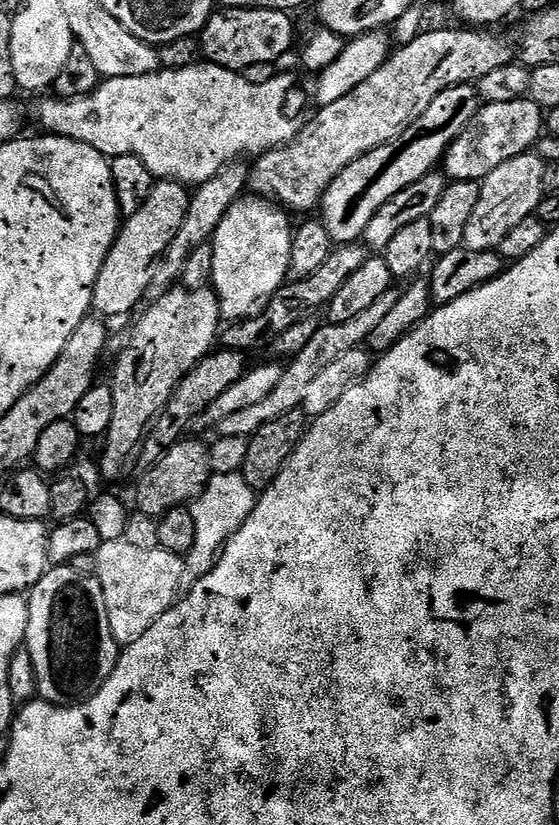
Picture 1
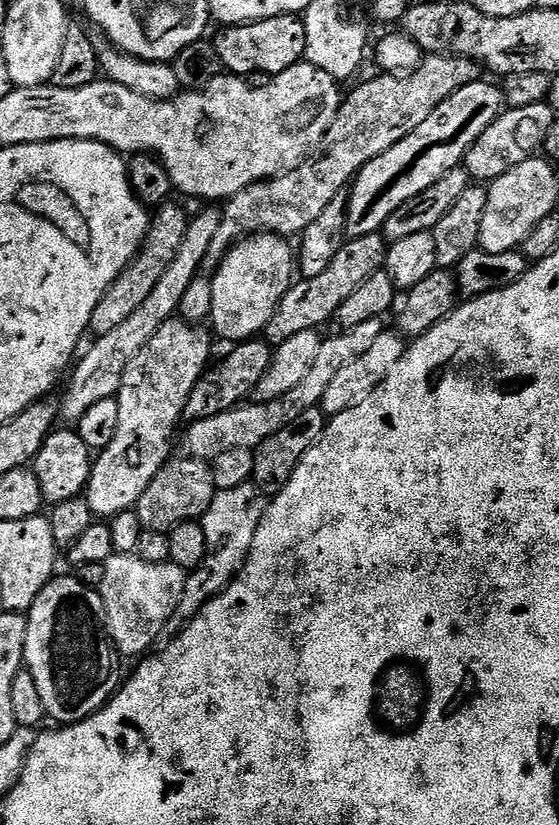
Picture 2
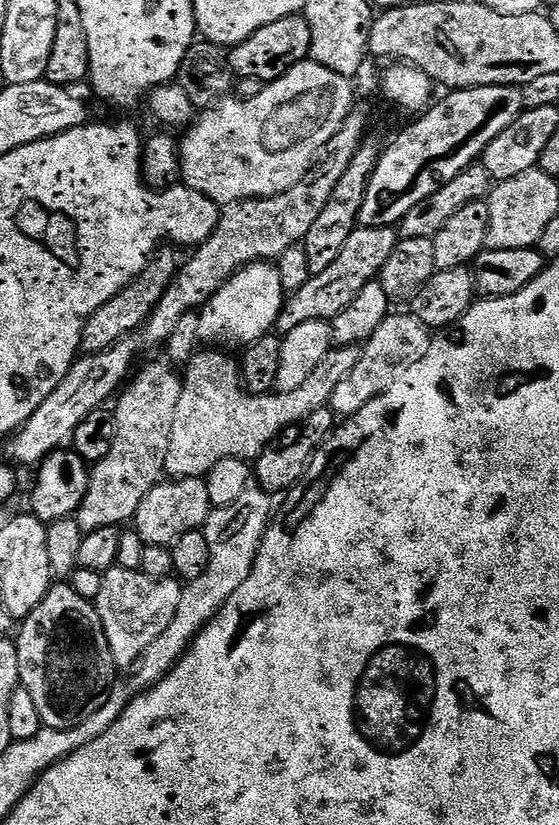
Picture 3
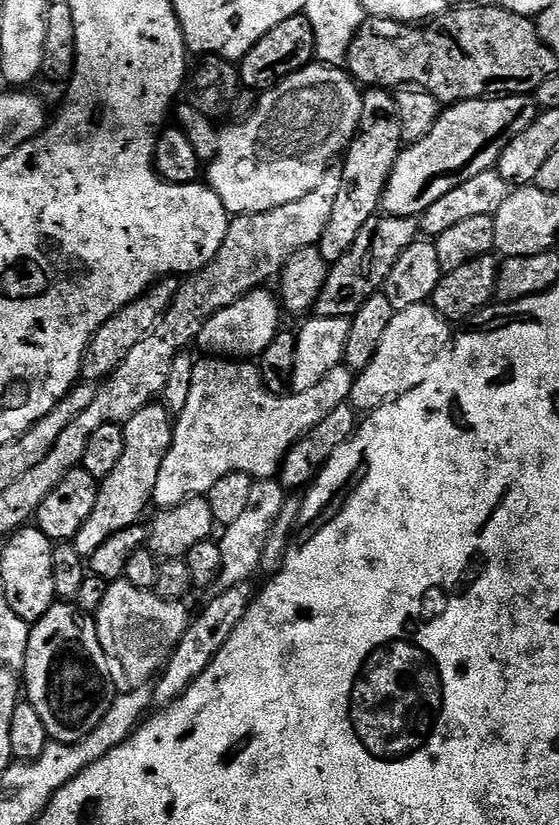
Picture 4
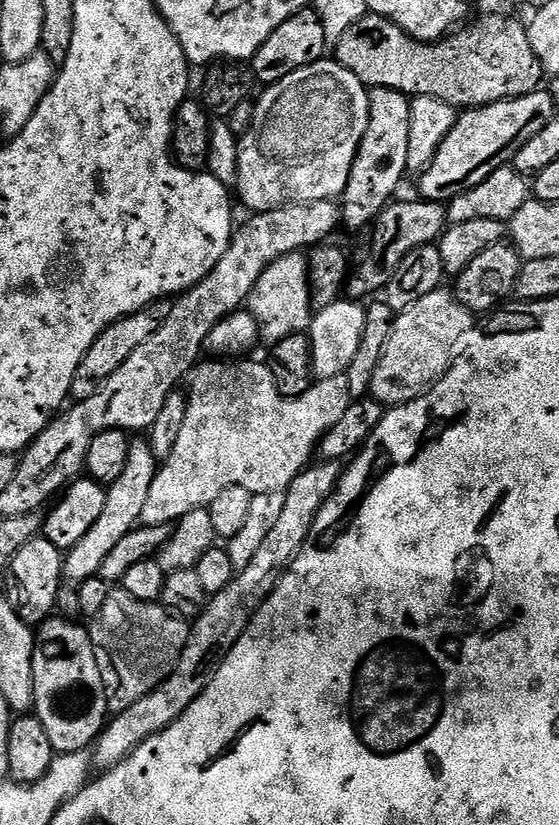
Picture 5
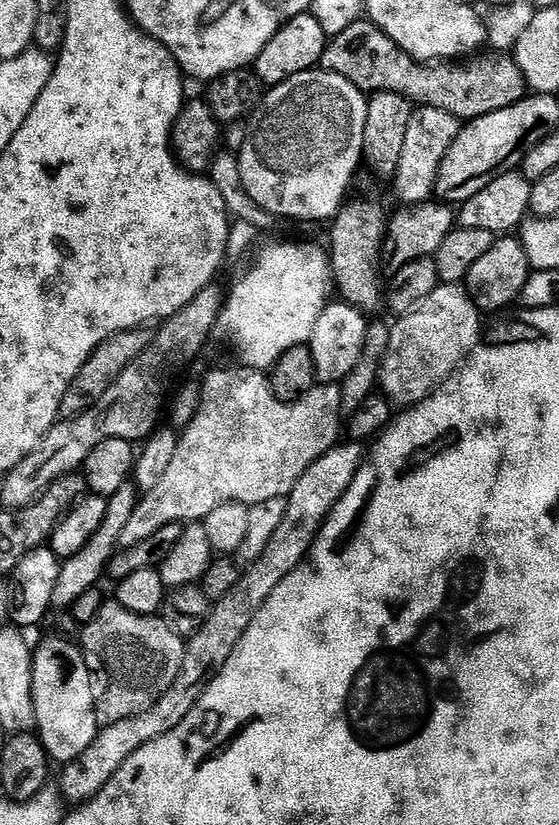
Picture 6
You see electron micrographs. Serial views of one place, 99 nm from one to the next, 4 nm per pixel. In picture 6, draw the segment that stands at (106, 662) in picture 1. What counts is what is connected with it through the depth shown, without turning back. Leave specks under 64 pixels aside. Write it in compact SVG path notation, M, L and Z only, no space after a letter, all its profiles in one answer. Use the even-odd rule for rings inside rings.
M52 634L49 640L35 645L32 658L32 697L36 711L36 732L49 757L57 765L77 760L94 742L98 731L96 722L97 689L92 689L92 672L85 653L76 644L59 641Z

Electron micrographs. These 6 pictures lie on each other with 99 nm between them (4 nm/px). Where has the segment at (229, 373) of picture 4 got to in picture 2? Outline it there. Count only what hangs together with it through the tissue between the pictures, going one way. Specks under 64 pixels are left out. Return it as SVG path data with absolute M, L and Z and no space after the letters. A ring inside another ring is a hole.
M370 318L370 322L362 322L362 326L354 326L354 330L329 335L329 340L328 337L321 339L318 358L314 358L314 366L310 366L310 374L306 374L306 378L302 378L302 382L298 382L298 386L294 386L290 394L265 404L248 402L243 406L231 408L228 412L214 414L212 418L191 421L187 425L187 455L211 462L218 458L218 454L223 454L226 450L242 450L243 448L255 450L259 444L266 442L266 438L270 438L270 434L294 422L294 418L298 418L302 410L317 407L322 394L326 394L326 386L330 386L338 370L342 370L342 366L350 366L354 358L362 358L362 354L366 354L366 350L374 346L374 338L378 338L386 330L384 323L385 321L381 318Z

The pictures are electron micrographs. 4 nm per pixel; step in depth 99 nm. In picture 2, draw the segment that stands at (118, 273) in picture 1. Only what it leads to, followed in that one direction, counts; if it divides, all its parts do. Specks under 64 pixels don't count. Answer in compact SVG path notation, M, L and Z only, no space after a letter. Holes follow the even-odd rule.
M169 202L163 208L155 209L140 252L128 263L124 273L112 283L110 290L102 294L102 302L94 306L94 314L88 323L93 337L105 336L110 334L110 330L122 326L122 322L126 322L126 318L130 318L130 314L134 314L134 310L138 310L138 306L142 306L142 302L150 298L154 286L158 286L162 274L166 274L170 262L174 262L178 246L182 246L182 238L186 238L189 219L189 213L184 213L176 202Z

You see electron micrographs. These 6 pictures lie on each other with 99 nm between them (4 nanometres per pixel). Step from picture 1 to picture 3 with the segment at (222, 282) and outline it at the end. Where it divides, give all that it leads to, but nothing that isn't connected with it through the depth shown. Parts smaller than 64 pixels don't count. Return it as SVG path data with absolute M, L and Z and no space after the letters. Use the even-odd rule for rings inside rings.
M272 262L248 264L241 268L210 298L200 313L200 338L205 345L220 350L247 349L254 342L269 335L280 323L280 311L284 309L286 291L277 265Z

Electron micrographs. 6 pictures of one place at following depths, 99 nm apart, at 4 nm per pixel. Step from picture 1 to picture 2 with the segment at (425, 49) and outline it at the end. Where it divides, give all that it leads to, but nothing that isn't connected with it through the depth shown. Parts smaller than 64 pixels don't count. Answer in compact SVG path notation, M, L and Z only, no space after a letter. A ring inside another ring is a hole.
M428 54L408 76L376 74L373 80L358 85L349 96L347 93L343 97L338 114L315 158L299 164L292 172L247 188L223 205L218 231L210 241L204 268L219 268L224 255L249 236L299 237L306 226L310 226L310 222L314 222L314 218L318 218L318 214L322 214L322 210L333 204L351 185L364 165L386 154L386 150L402 142L406 134L414 134L414 130L418 130L418 126L422 126L422 122L426 122L426 118L430 118L430 114L434 114L436 107L446 102L450 94L462 90L462 86L470 86L481 76L481 65L474 60Z

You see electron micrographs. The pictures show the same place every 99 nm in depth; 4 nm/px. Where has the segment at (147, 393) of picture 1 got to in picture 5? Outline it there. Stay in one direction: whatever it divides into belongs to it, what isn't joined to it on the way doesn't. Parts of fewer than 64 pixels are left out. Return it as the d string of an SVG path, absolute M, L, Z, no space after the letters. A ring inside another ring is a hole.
M136 438L128 445L128 457L126 458L126 470L122 470L122 478L118 482L107 485L106 506L102 506L102 514L90 530L82 537L82 542L78 542L73 548L67 549L64 556L64 575L65 581L79 586L84 580L92 577L99 577L102 562L110 555L110 550L126 538L140 521L142 505L146 502L146 494L150 494L150 486L156 477L158 461L156 455L152 453L152 445L147 439Z

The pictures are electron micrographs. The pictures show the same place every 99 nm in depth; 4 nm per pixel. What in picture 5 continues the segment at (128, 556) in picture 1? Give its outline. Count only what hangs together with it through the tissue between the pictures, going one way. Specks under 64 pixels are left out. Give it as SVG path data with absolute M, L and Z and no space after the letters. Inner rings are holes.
M116 590L106 598L102 610L91 617L87 630L88 637L92 639L92 647L106 664L108 659L116 675L116 685L113 688L111 685L108 692L108 710L115 714L146 698L146 694L154 691L169 676L186 646L190 628L163 604L136 600L123 590Z

